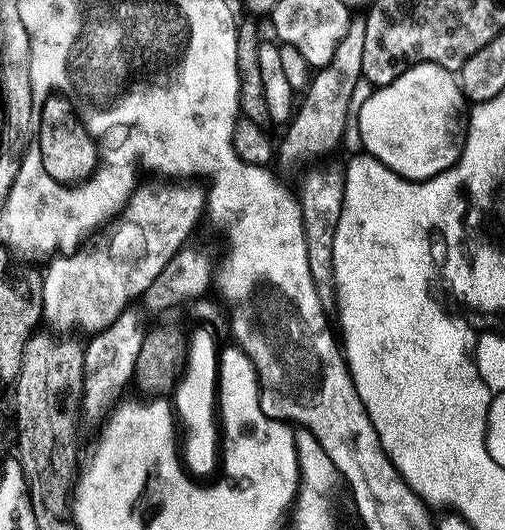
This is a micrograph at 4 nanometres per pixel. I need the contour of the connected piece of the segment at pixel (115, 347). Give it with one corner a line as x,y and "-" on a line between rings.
128,309
121,312
116,319
104,329
94,332
91,340
86,340
83,349
83,405
81,415
91,423
102,424
110,416
113,408
120,402
123,390
135,377
137,353
141,353
141,341
145,334
143,319

